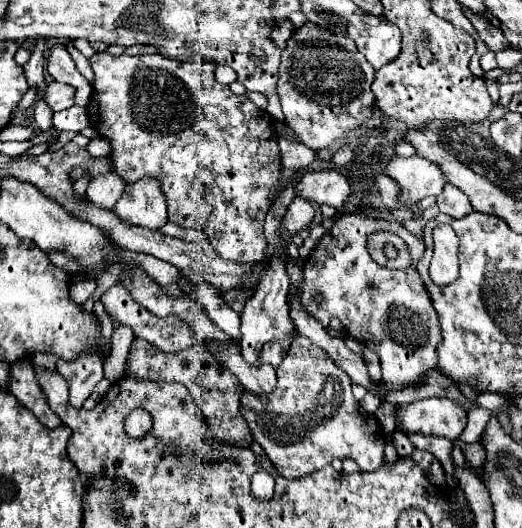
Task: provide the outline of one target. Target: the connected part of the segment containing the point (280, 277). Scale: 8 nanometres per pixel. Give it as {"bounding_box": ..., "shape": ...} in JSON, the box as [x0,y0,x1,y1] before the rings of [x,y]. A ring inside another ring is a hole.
{"bounding_box":[239,259,295,365],"shape":[[[273,259],[263,281],[257,285],[255,295],[245,303],[245,309],[241,313],[239,351],[245,361],[257,365],[259,353],[267,341],[275,341],[285,335],[295,335],[295,325],[289,319],[289,309],[287,309],[287,291],[289,291],[289,279],[287,279],[287,271],[285,271],[285,261]]]}

